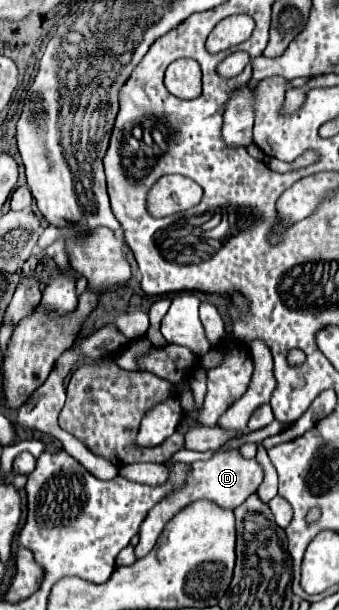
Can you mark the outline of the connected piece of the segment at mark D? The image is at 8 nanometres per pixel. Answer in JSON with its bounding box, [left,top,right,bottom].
[134,449,264,559]

